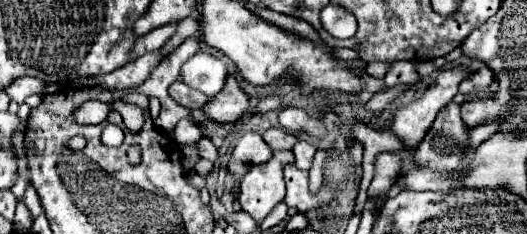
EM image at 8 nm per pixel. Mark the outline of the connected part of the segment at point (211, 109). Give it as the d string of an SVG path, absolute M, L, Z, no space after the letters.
M227 76L223 90L217 96L213 96L201 110L209 120L219 124L229 124L237 122L247 112L249 106L251 102L247 94L241 92L237 80L233 76Z

